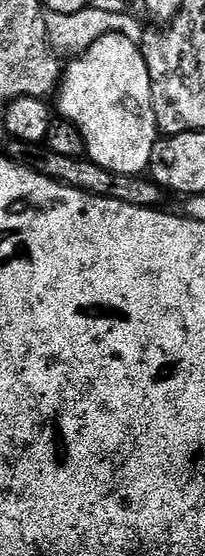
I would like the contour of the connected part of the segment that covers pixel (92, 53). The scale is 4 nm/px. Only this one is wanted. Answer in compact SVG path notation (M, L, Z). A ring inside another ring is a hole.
M122 34L102 35L85 53L67 62L58 86L59 97L59 116L78 127L88 160L98 163L98 167L106 167L106 171L122 175L140 175L147 170L158 140L158 130L150 95L150 71L139 44Z

